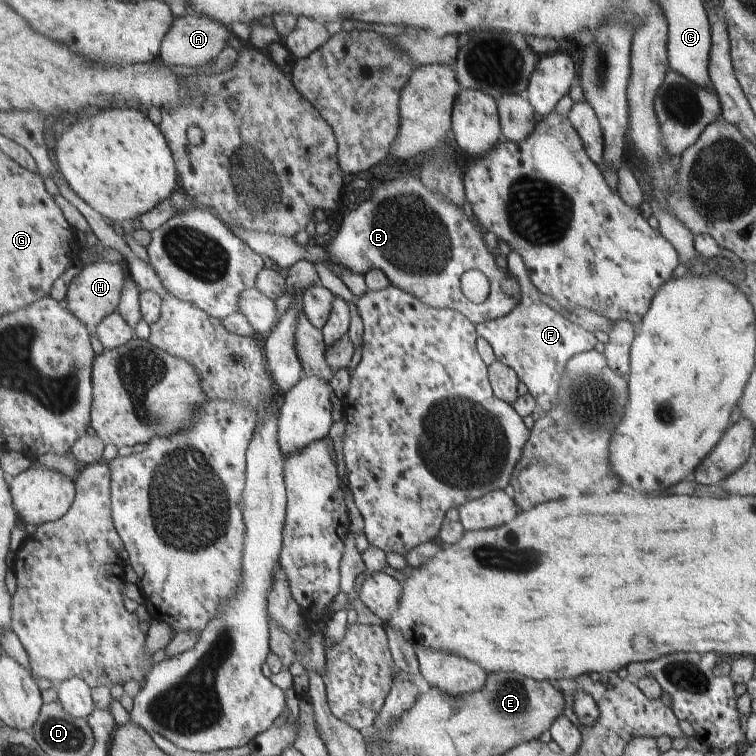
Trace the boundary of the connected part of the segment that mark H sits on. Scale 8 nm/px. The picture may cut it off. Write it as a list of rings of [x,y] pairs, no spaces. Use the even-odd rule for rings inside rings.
[[[94,262],[82,269],[75,278],[69,282],[65,296],[68,309],[89,328],[90,332],[95,334],[96,327],[118,310],[125,288],[125,278],[128,268],[124,262]]]

